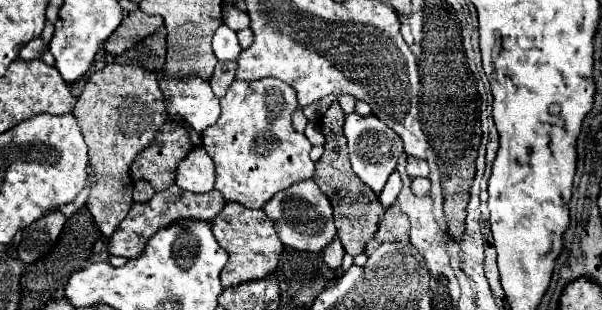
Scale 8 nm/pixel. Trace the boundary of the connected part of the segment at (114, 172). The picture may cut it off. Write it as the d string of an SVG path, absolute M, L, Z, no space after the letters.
M106 65L102 71L94 73L88 81L86 87L82 91L82 95L78 97L78 103L72 109L72 115L78 119L78 125L82 129L84 141L88 145L88 157L96 175L96 183L90 189L90 197L88 197L88 209L96 221L96 225L100 227L104 237L110 237L114 233L114 229L120 225L120 221L126 217L128 209L132 207L132 175L130 175L130 165L132 161L140 155L142 149L146 149L154 135L158 133L158 129L164 125L164 121L168 119L168 113L164 111L164 95L160 95L160 85L156 83L156 75L148 73L140 67L132 67L132 65Z

